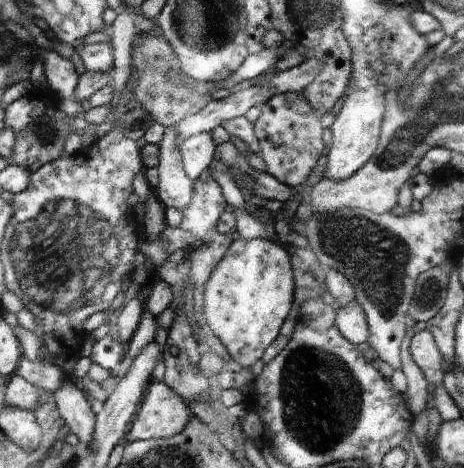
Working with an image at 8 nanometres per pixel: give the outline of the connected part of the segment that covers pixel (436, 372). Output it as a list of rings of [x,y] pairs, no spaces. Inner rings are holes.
[[[428,330],[418,331],[412,337],[409,348],[414,363],[422,370],[430,387],[443,383],[444,359],[442,359],[442,353],[438,351],[432,333]]]

